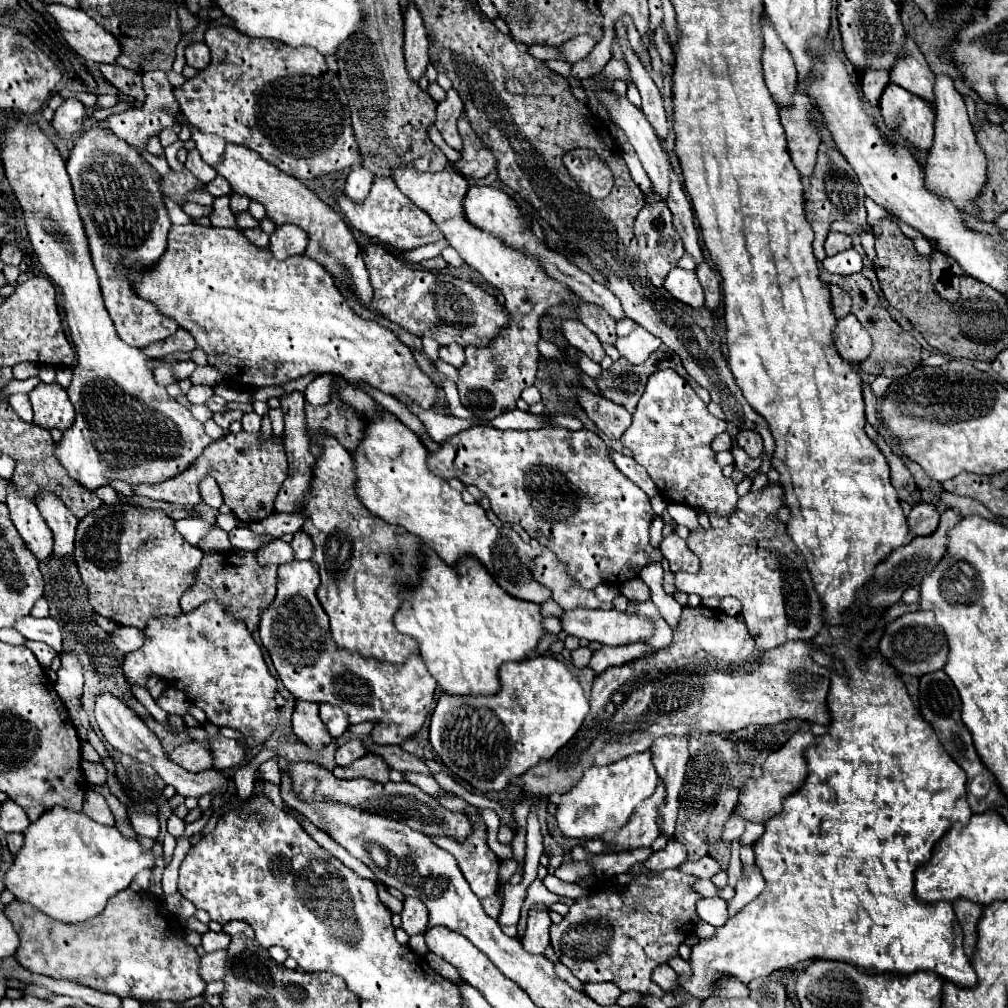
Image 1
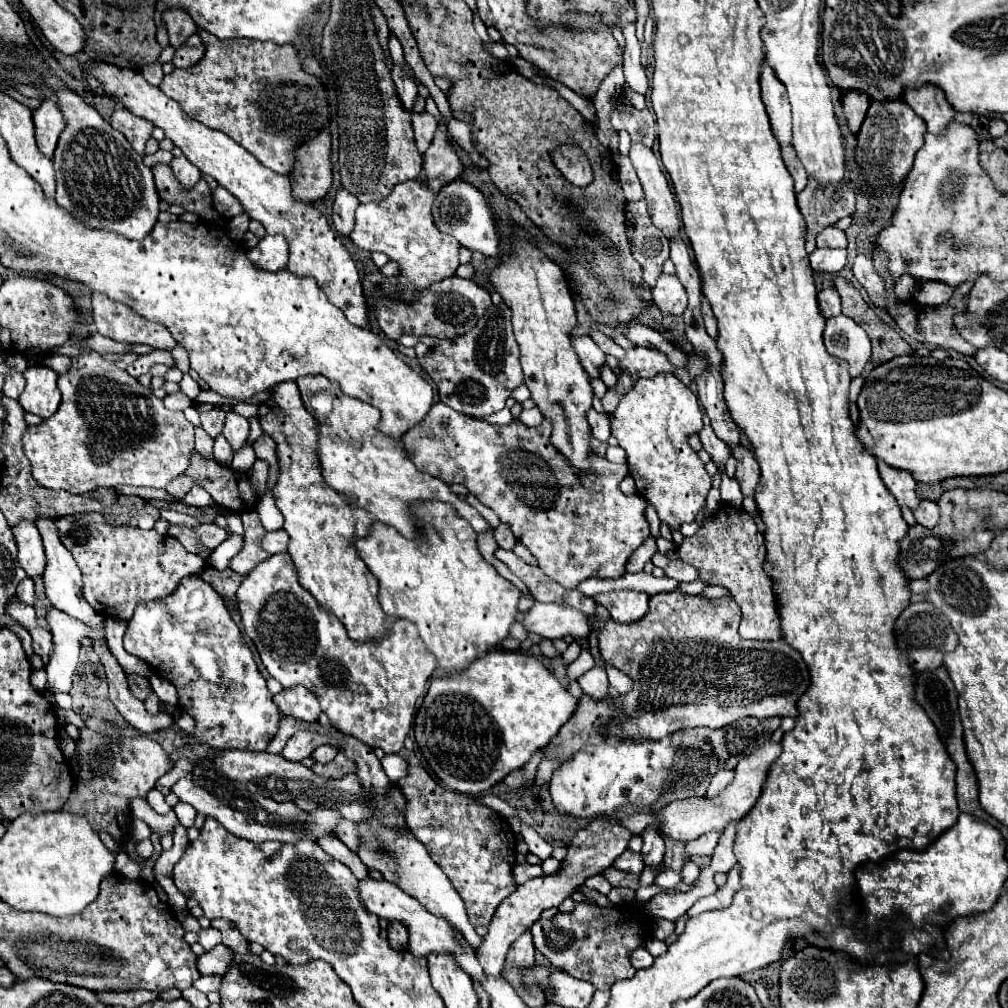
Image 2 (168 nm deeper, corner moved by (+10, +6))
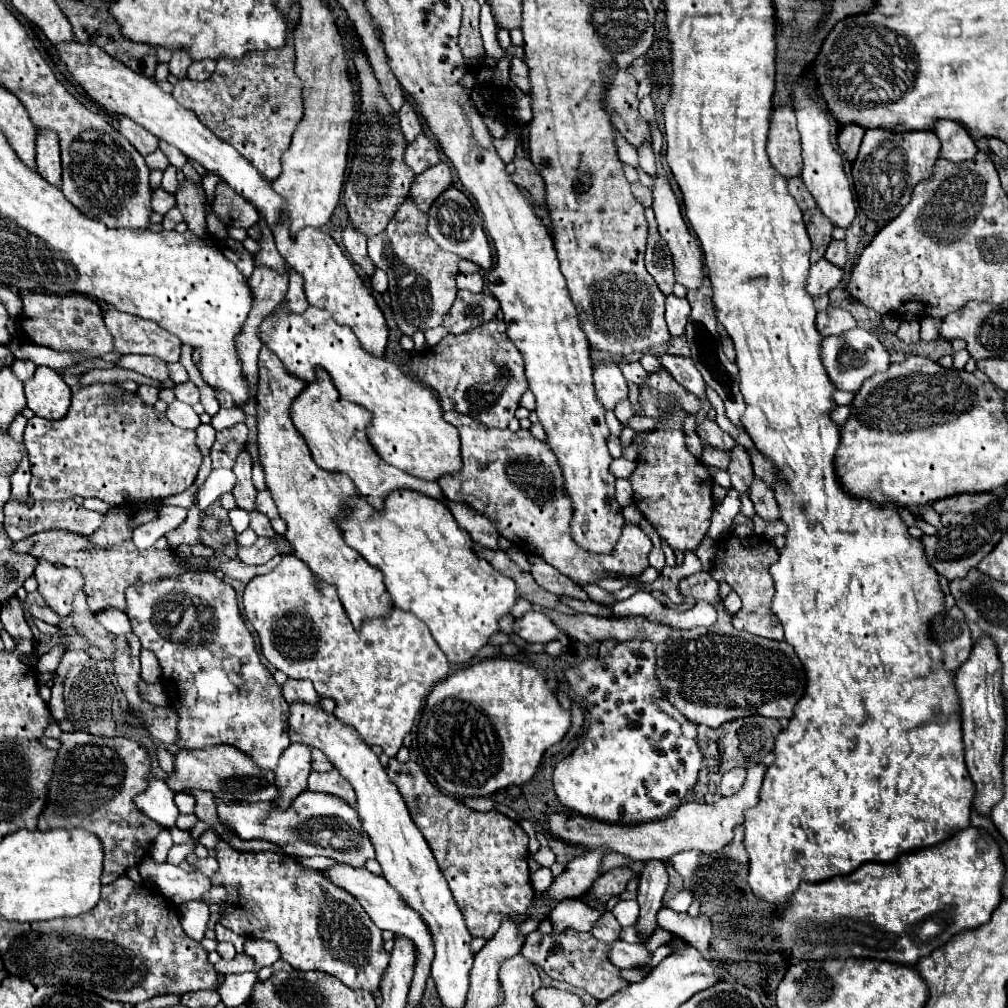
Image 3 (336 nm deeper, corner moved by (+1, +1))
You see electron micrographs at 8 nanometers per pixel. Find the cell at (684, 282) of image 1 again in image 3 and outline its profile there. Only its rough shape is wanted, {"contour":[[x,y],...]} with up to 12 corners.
{"contour":[[673,293],[665,299],[665,319],[671,335],[685,333],[687,299]]}

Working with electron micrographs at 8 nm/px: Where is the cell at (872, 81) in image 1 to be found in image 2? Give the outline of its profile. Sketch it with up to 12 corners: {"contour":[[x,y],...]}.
{"contour":[[862,92],[842,98],[844,118],[858,134],[870,100]]}

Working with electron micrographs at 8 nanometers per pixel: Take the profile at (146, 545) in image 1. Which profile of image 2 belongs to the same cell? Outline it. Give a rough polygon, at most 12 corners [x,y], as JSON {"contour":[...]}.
{"contour":[[56,518],[86,602],[130,620],[206,566],[172,536]]}

